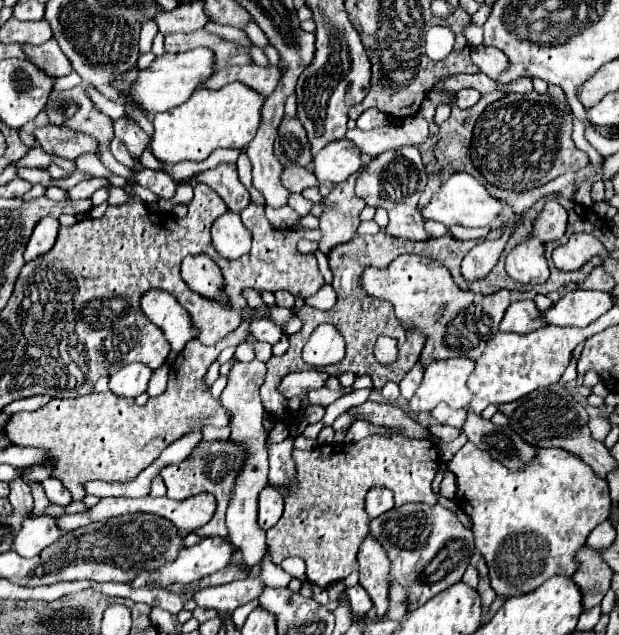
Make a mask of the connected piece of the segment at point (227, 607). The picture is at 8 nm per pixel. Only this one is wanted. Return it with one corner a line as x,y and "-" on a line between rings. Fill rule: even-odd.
247,577
241,581
217,585
217,587
205,587
205,589
199,589
195,593
189,593
187,585
183,585
183,583
171,583
165,589
171,593
177,593
181,597
189,595
191,599
195,599
197,607
213,607
219,611
219,615
227,617
237,607
245,605
247,601
257,599
263,591
263,581
259,577

